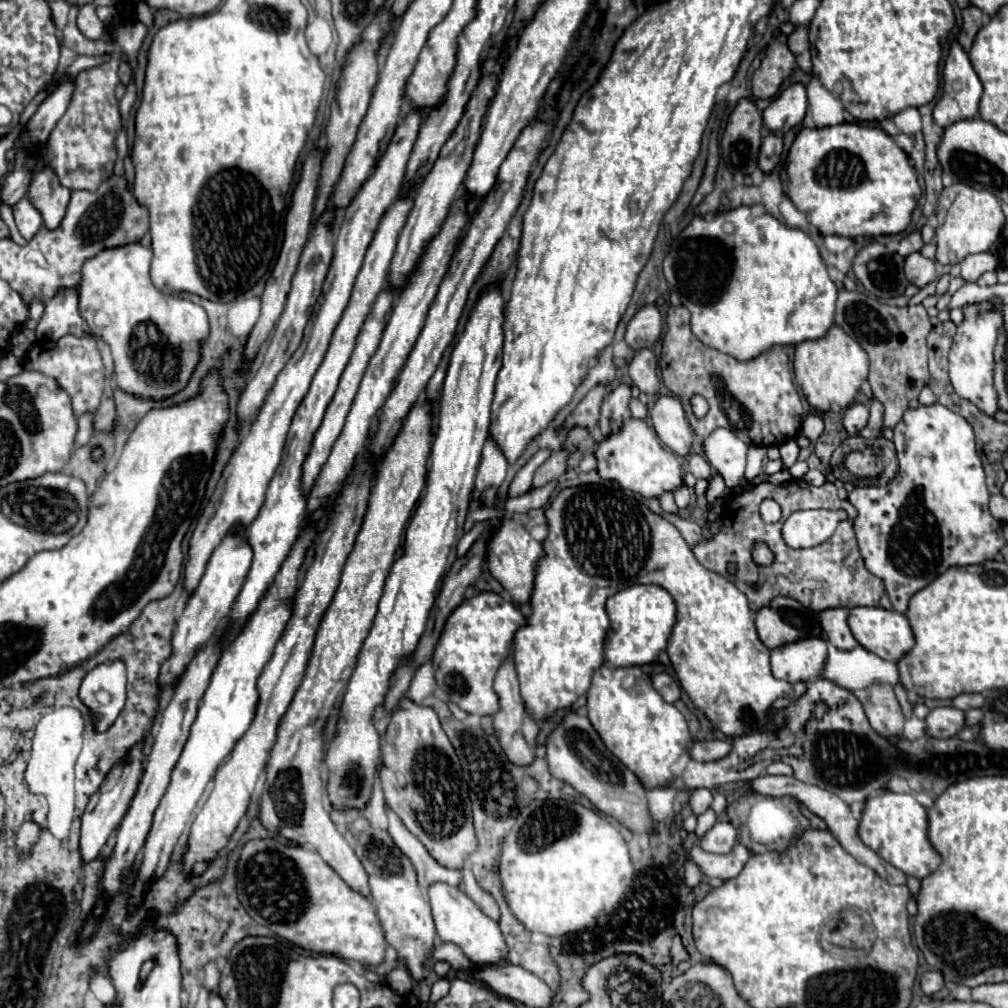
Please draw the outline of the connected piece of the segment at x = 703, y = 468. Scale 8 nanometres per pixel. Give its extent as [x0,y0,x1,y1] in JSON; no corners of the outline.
[689,454,711,480]

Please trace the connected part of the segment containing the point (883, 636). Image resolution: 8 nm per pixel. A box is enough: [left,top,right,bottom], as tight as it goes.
[849,606,915,662]

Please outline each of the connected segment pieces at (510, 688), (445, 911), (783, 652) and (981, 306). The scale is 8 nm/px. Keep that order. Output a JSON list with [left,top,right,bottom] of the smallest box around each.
[[493,658,539,764],[427,882,507,964],[771,638,827,682],[949,298,1003,414]]

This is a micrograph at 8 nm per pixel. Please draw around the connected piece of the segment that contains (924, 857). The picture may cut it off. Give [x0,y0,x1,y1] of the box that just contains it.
[859,790,941,880]

